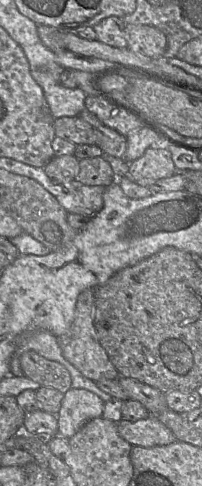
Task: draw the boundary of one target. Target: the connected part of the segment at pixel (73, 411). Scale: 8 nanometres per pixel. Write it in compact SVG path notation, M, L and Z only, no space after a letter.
M70 388L64 393L57 414L57 434L64 438L74 436L88 421L103 417L104 402L86 389Z

